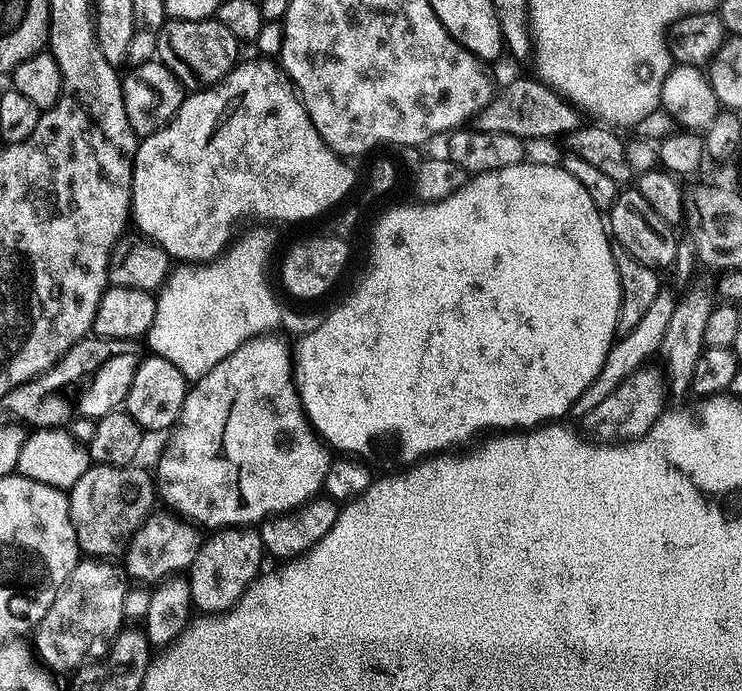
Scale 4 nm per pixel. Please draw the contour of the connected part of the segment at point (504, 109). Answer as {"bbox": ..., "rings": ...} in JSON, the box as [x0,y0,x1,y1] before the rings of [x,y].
{"bbox":[474,80,582,142],"rings":[[[512,80],[504,89],[493,95],[489,104],[474,117],[474,128],[478,131],[494,131],[496,134],[512,134],[523,142],[540,140],[543,136],[563,137],[581,127],[582,116],[564,97],[553,88],[533,80]]]}

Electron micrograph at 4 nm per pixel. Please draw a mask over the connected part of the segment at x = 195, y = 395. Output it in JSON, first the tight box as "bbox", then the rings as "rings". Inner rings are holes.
{"bbox":[154,334,333,530],"rings":[[[276,334],[253,336],[251,340],[238,346],[238,350],[234,350],[234,354],[222,358],[222,362],[218,362],[218,366],[214,366],[214,370],[210,370],[201,380],[195,381],[189,387],[188,396],[180,411],[180,418],[171,429],[171,436],[165,452],[155,466],[154,472],[160,483],[159,499],[161,501],[164,499],[168,503],[165,505],[169,509],[186,517],[195,525],[203,526],[202,524],[205,524],[208,530],[229,526],[256,526],[260,521],[266,520],[270,516],[279,516],[281,512],[290,512],[298,505],[305,504],[307,500],[313,499],[323,489],[327,470],[333,462],[333,453],[327,443],[312,428],[312,423],[308,421],[308,415],[304,412],[304,406],[300,401],[300,394],[296,391],[293,349],[286,341],[279,340],[274,335]]]}

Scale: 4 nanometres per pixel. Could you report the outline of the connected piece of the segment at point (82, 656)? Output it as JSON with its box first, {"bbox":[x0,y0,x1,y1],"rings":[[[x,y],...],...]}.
{"bbox":[34,558,130,673],"rings":[[[108,558],[80,559],[54,598],[54,606],[46,610],[46,618],[36,625],[34,651],[49,669],[57,673],[67,668],[75,670],[81,664],[99,657],[108,651],[112,639],[125,627],[123,603],[130,584],[125,569],[119,563],[112,563],[116,562]]]}

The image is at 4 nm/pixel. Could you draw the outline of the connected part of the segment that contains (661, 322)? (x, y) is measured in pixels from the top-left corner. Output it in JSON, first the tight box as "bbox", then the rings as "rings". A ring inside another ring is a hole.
{"bbox":[571,286,677,418],"rings":[[[668,286],[661,287],[658,298],[654,298],[654,302],[651,304],[650,310],[646,310],[642,322],[638,322],[638,326],[634,326],[634,330],[623,333],[613,343],[612,349],[606,354],[606,362],[602,362],[602,370],[598,374],[598,378],[594,378],[594,382],[590,382],[590,386],[586,386],[586,390],[576,399],[576,404],[571,411],[573,417],[582,418],[588,411],[594,410],[628,375],[634,374],[635,371],[647,365],[652,360],[651,356],[655,352],[657,355],[663,349],[666,326],[670,326],[670,318],[674,318],[674,306],[677,299],[677,293],[672,293]]]}

